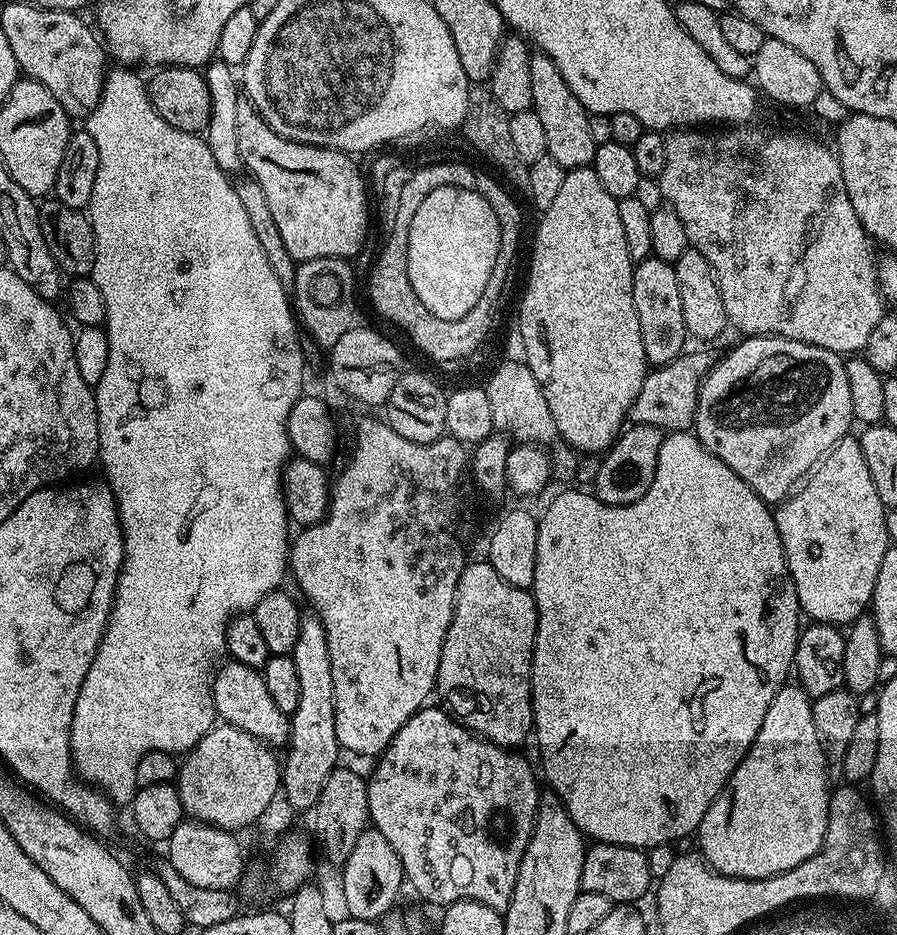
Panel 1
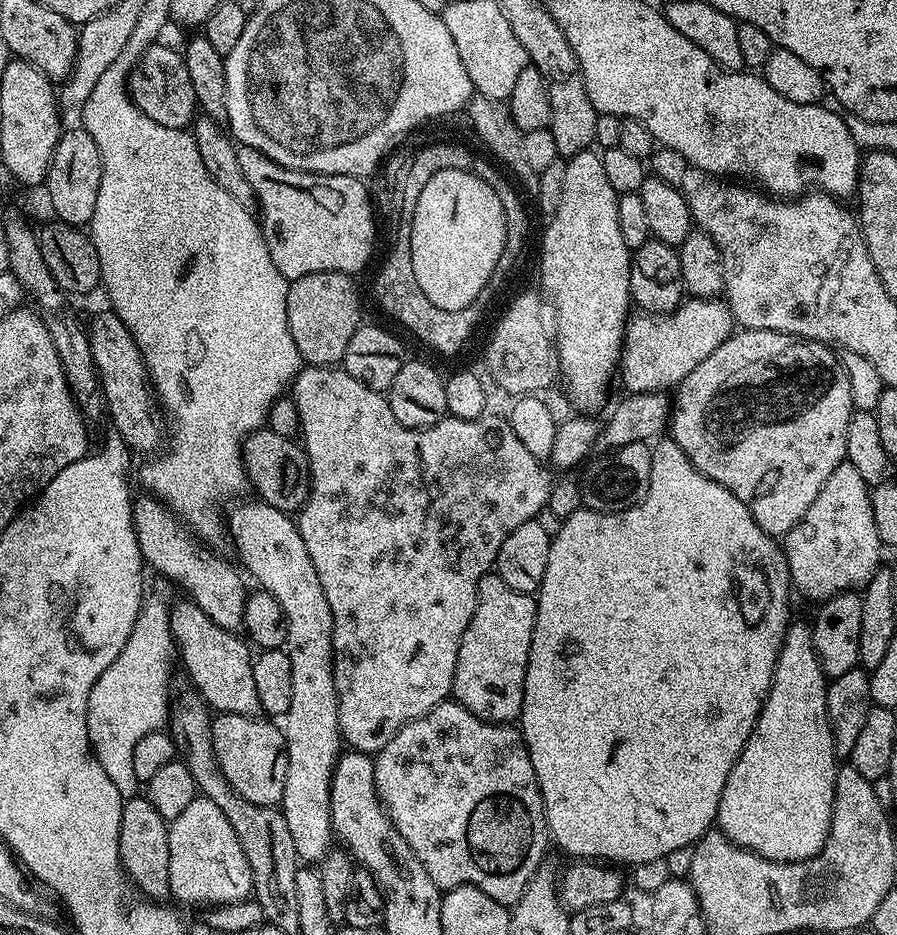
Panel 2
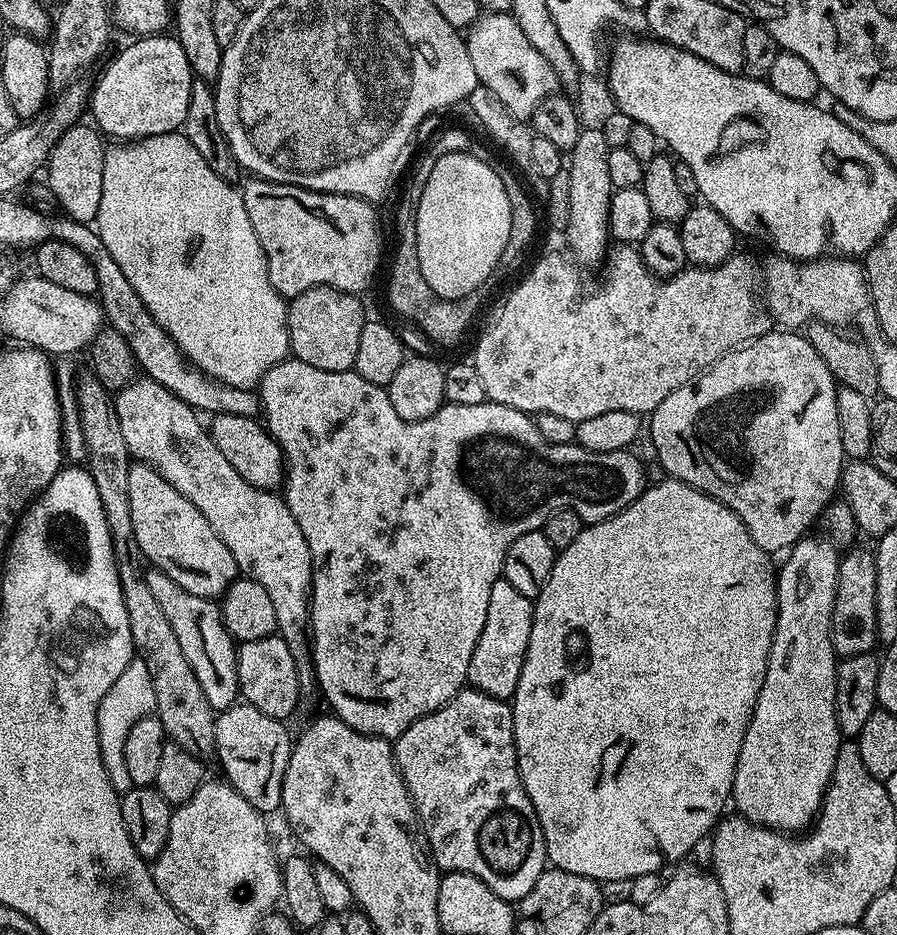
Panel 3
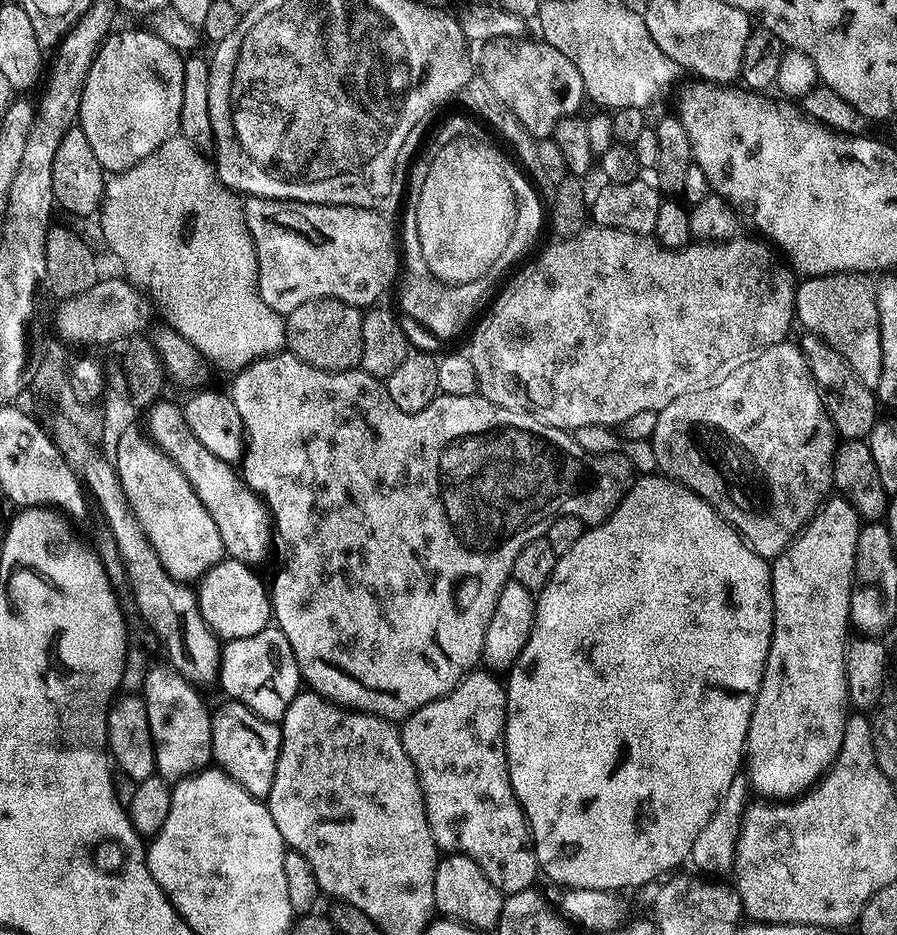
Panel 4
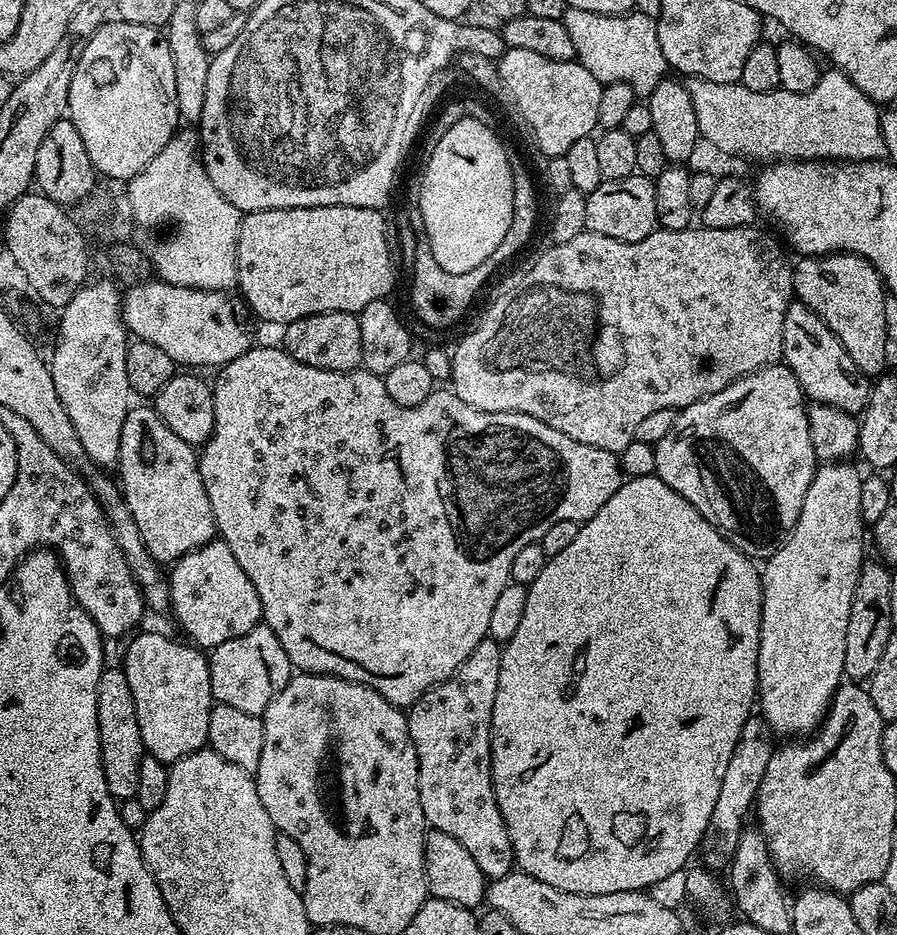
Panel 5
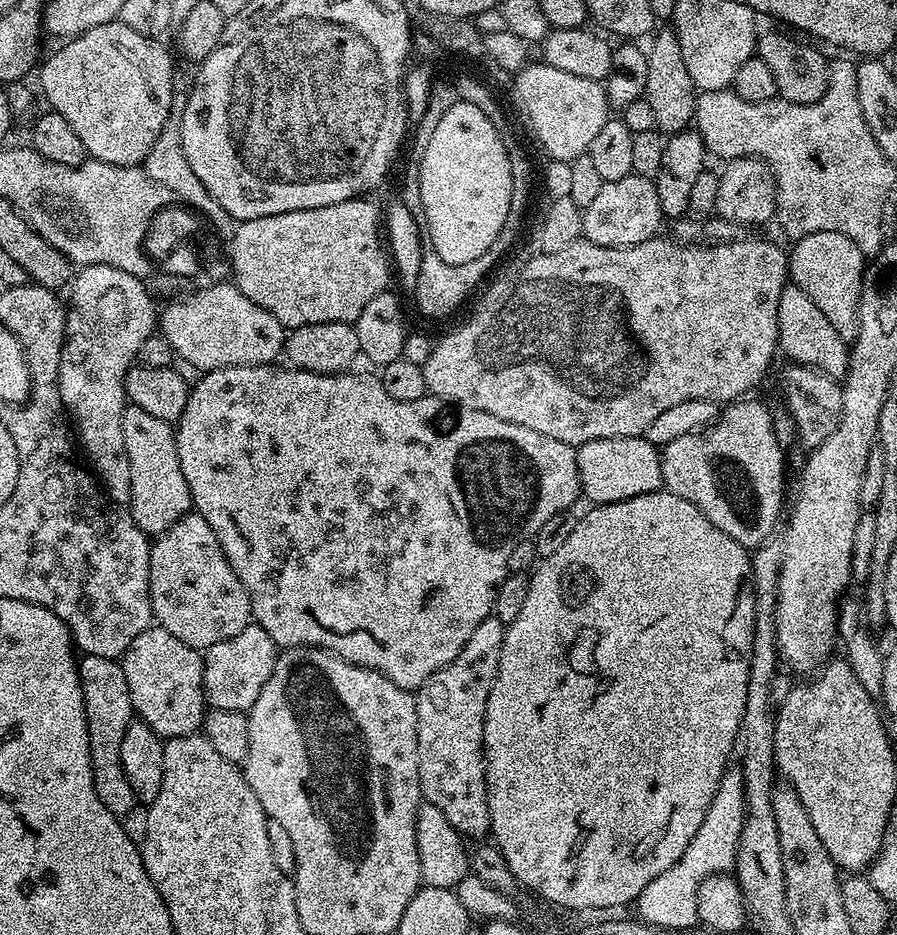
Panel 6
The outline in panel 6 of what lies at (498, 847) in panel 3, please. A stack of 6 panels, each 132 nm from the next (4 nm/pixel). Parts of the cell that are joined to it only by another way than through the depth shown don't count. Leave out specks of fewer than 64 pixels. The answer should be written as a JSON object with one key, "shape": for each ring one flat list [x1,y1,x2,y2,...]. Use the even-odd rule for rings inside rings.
{"shape":[[494,614,478,622,466,646,462,646,458,658,442,666,442,670,430,674,428,681,415,693,418,714,418,778,423,803,438,806,450,826,454,826,454,830,458,830,469,841,476,840,472,842,483,841,492,831,488,783,484,777,484,715,492,683,498,674,505,627]]}

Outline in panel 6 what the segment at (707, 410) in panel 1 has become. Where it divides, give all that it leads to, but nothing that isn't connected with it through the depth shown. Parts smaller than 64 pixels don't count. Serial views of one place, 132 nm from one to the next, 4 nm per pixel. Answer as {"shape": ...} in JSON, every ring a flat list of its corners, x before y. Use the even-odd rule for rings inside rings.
{"shape":[[741,398,729,403,719,413,718,419,698,432,682,434,674,442,663,445,661,462,664,475,663,487,669,492,686,498,722,534,730,534,743,548,755,550,773,535,780,511,784,508,784,454,774,434,773,409,760,400]]}

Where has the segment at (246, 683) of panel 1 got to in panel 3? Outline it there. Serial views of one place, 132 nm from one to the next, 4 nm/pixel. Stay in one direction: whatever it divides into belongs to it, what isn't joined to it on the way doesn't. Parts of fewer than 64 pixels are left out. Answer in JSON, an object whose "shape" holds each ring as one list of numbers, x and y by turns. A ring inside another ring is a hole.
{"shape":[[154,567,145,571,144,581,146,586,150,586,150,594,154,594,158,606,162,606,162,614,166,614,170,626,174,626,178,646,182,646,182,654,186,654,186,662,190,662,190,670,194,670,194,678,198,678,202,694,206,694,206,702,210,702,214,710,231,708,240,696,240,683,236,673,238,648,220,617,217,601,182,590,178,582]]}

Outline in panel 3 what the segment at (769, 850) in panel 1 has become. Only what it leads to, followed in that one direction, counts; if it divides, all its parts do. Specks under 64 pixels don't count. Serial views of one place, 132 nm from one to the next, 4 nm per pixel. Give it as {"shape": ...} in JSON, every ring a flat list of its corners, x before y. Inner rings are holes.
{"shape":[[811,536,801,538,797,544,792,545,787,555,783,557,783,559,785,558,784,565,781,563,778,568,776,578,776,629,772,639,772,649,768,655,768,669,766,670,766,678,762,682,762,690,756,699,754,714,748,723,746,738,742,742,742,750,738,754,730,797,731,803,733,805,736,803,735,811,739,815,745,816,747,820,753,820,755,824,762,824,765,828,774,828,789,834,803,833,819,816,820,806,824,802,824,791,827,790,828,782,832,779,832,771,836,765,838,750,842,743,840,727,836,721,836,665,838,657,832,645,832,607,838,586,841,553,836,552,837,545,831,539,823,538,824,540,819,540,818,537]]}

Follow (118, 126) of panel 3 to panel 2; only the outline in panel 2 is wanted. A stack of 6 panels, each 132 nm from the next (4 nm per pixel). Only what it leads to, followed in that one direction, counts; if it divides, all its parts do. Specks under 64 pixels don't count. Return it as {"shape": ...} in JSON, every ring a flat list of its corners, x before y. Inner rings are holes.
{"shape":[[164,42,157,43,148,49,132,69,132,74,128,82,128,91,133,102,146,114,146,118,154,118,167,128,187,129,193,123,194,117,198,112,194,86,190,86,190,70,186,70,186,62,179,51,175,52,172,48,167,48]]}

